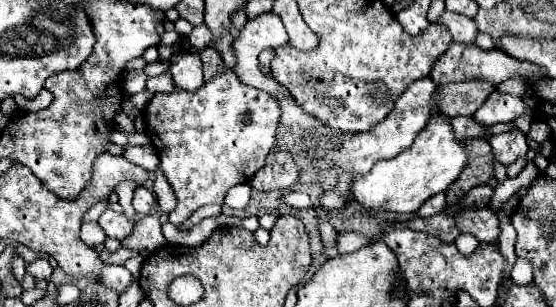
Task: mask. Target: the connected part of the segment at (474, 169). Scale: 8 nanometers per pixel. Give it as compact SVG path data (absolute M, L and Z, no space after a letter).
M467 139L465 141L469 153L469 165L459 175L459 179L447 191L447 205L457 203L471 187L489 183L495 173L495 157L487 139Z

